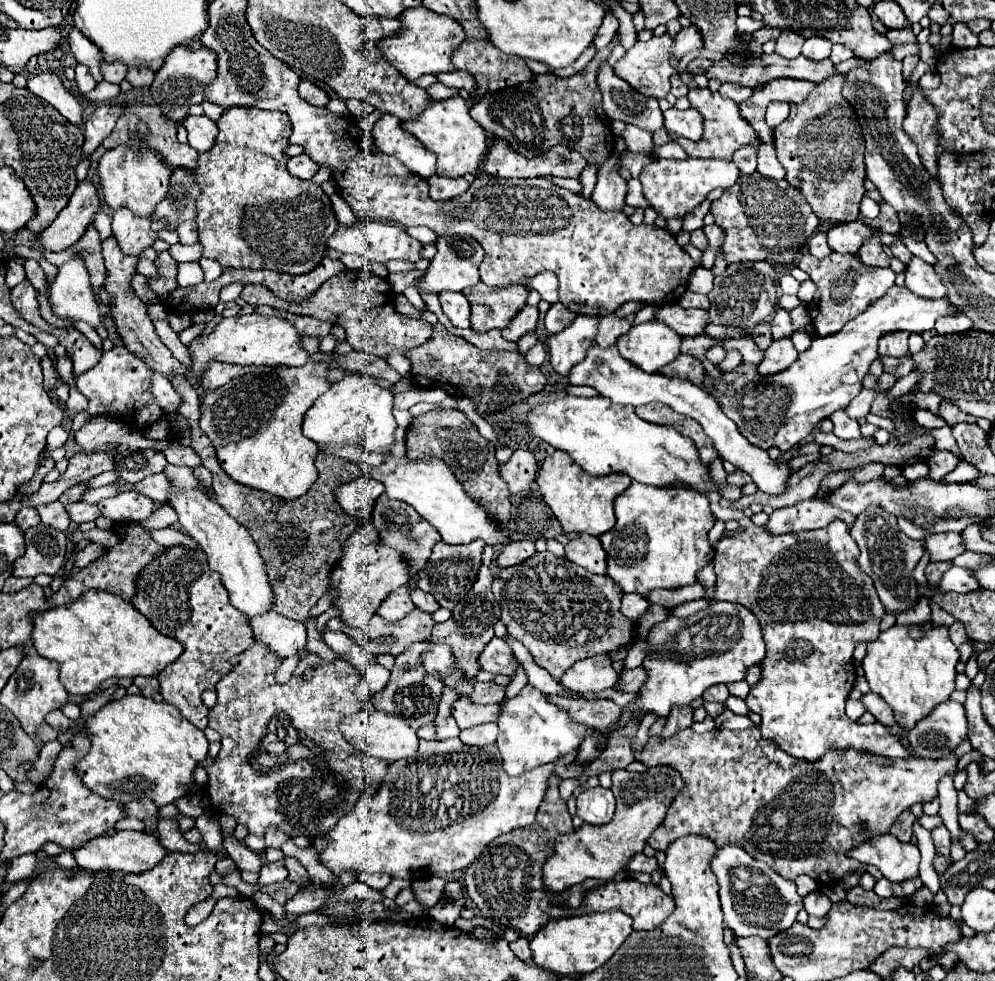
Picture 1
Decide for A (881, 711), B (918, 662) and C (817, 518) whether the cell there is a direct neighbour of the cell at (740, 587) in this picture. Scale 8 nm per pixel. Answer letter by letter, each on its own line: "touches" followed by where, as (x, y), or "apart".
A: touches (883, 724)
B: touches (875, 638)
C: touches (808, 529)

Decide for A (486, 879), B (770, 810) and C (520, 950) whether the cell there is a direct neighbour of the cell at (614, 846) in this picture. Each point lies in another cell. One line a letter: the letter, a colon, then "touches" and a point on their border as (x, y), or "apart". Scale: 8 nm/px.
A: touches (571, 884)
B: touches (674, 797)
C: apart

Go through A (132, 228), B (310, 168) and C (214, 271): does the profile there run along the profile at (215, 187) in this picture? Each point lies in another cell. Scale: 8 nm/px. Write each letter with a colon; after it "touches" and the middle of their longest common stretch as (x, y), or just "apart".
A: apart
B: touches (295, 176)
C: touches (212, 260)

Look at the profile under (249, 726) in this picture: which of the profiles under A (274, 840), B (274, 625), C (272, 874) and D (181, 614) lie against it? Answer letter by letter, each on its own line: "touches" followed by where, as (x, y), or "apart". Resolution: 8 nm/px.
A: touches (279, 829)
B: touches (270, 648)
C: apart
D: touches (233, 665)

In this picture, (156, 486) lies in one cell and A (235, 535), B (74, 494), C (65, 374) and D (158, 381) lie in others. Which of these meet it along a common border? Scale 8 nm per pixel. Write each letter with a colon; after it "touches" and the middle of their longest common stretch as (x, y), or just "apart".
A: touches (171, 485)
B: apart
C: apart
D: apart

